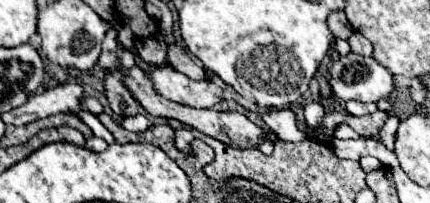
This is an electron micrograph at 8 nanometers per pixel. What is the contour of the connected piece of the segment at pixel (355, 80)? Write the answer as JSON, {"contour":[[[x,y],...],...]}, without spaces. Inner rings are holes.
{"contour":[[[349,53],[333,63],[329,85],[339,101],[363,101],[377,103],[389,97],[393,89],[393,75],[379,65],[373,57]]]}

